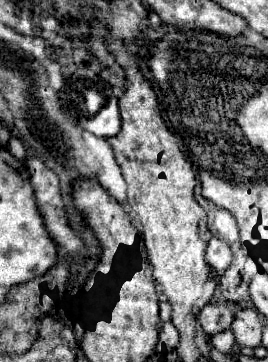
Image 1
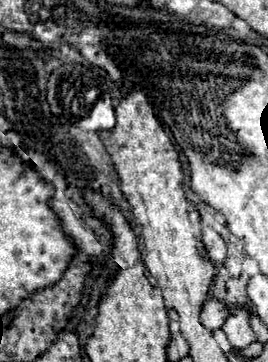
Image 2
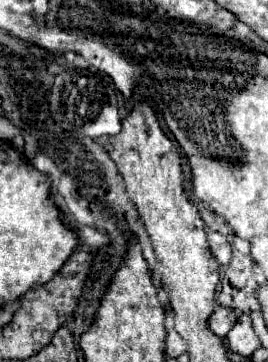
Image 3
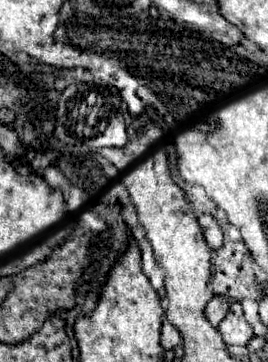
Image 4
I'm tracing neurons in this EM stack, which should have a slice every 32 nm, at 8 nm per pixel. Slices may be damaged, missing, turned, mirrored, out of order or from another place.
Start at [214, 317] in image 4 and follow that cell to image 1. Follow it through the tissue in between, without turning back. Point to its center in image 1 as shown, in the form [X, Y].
[215, 319]

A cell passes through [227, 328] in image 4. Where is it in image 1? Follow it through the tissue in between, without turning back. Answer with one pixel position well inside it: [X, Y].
[247, 326]

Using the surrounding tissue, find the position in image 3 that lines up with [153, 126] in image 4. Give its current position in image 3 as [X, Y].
[145, 112]

